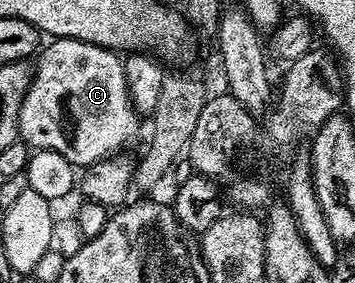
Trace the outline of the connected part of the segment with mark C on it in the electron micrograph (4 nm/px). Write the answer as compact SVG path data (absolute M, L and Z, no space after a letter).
M60 37L49 42L51 45L41 50L37 54L36 64L33 66L34 77L30 81L30 86L20 107L20 115L18 116L18 135L21 140L25 141L30 146L31 150L47 149L52 152L59 152L64 155L75 167L85 167L95 165L98 161L103 160L111 155L117 154L121 145L126 145L138 133L139 114L136 112L133 105L130 103L130 88L126 85L126 67L123 58L119 56L113 49L105 49L99 45L92 43L84 43L80 39L68 39Z

